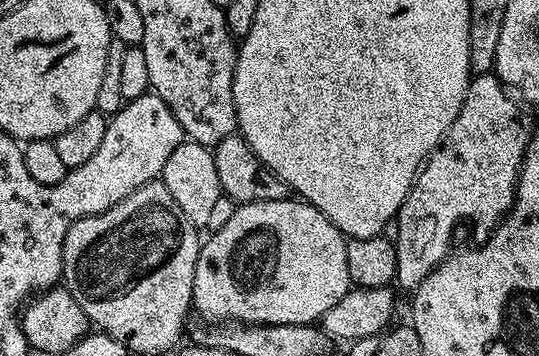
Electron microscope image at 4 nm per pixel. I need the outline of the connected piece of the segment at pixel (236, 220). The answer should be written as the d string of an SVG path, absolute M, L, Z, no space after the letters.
M289 196L282 200L262 200L261 202L246 202L237 205L234 216L230 216L230 220L226 220L226 224L222 224L222 228L211 231L207 236L209 238L206 238L206 241L201 245L198 264L194 268L194 292L192 293L195 313L200 313L204 317L201 319L205 323L247 324L250 326L316 324L323 319L326 312L330 312L330 308L334 308L334 304L338 304L338 300L342 300L342 296L348 294L352 286L350 272L346 268L348 242L344 233L334 224L330 224L330 220L326 216L322 216L322 212L318 212L316 206L311 206L309 202L297 200L295 197Z

